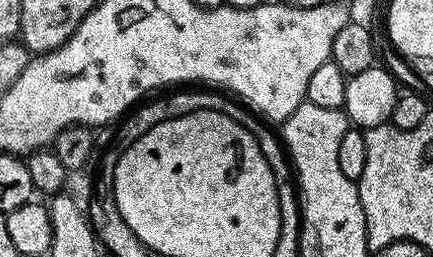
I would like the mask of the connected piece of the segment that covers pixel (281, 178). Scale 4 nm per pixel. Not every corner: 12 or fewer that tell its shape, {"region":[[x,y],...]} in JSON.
{"region":[[175,90],[135,120],[220,112],[253,134],[273,170],[281,234],[299,236],[301,197],[280,133],[222,91]]}

